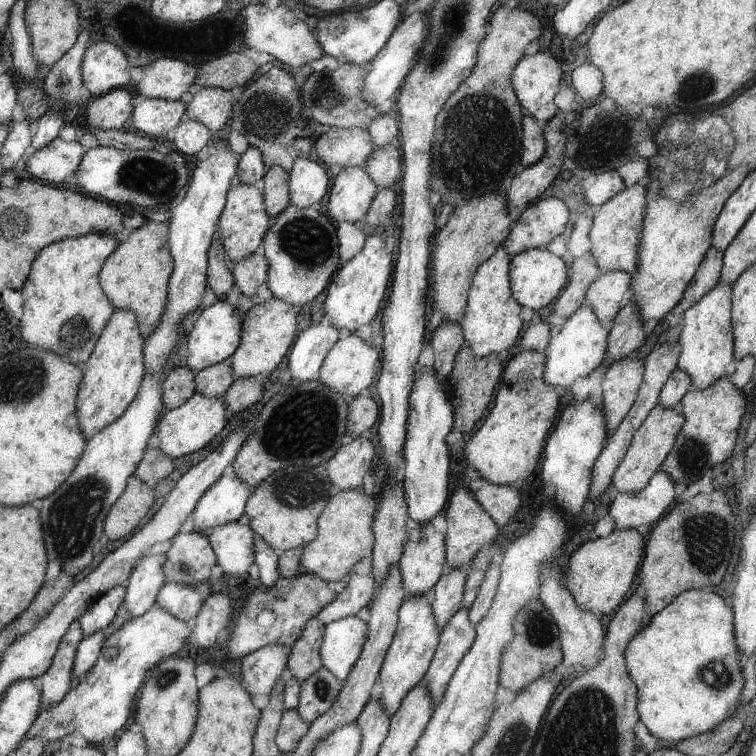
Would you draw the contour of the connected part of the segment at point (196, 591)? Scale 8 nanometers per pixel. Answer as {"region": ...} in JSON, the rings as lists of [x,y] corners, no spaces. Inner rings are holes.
{"region":[[[167,582],[157,596],[156,604],[168,609],[175,617],[192,622],[200,612],[206,596],[211,595],[210,582],[193,585]]]}

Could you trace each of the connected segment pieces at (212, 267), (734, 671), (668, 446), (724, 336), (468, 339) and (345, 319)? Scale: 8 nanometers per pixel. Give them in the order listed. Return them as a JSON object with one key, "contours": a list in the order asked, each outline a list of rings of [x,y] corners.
{"contours":[[[[214,237],[212,247],[209,248],[209,285],[220,299],[234,286],[233,276],[226,268],[227,256],[221,239]]],[[[690,589],[653,615],[651,621],[629,642],[625,661],[629,675],[638,688],[640,720],[652,736],[676,744],[712,731],[729,716],[737,714],[741,706],[738,698],[746,678],[735,632],[736,616],[732,616],[732,610],[720,595],[712,594],[708,589]]],[[[658,404],[651,410],[648,418],[634,433],[632,442],[613,476],[613,483],[619,493],[640,492],[649,483],[649,480],[661,470],[661,464],[665,462],[669,452],[679,441],[684,424],[684,414],[676,409],[667,409]]],[[[718,284],[701,301],[683,312],[682,330],[677,342],[681,352],[677,368],[691,376],[692,388],[707,389],[723,376],[730,377],[736,370],[733,355],[733,297],[732,285]]],[[[502,246],[497,248],[496,254],[492,255],[485,263],[482,263],[477,268],[476,274],[473,276],[472,289],[469,291],[468,306],[465,308],[465,316],[461,320],[461,327],[463,328],[463,337],[465,338],[464,346],[470,347],[474,352],[474,356],[478,358],[488,355],[502,354],[502,350],[510,350],[518,338],[521,338],[520,332],[522,332],[522,318],[520,318],[520,304],[514,300],[511,293],[509,270],[510,261],[513,254],[506,253]]],[[[368,237],[362,250],[351,258],[333,276],[333,282],[326,290],[326,306],[324,306],[325,321],[334,324],[338,330],[346,328],[350,332],[358,330],[364,324],[370,324],[376,314],[380,312],[380,306],[386,298],[388,282],[390,282],[392,272],[392,258],[390,252],[386,250],[382,238]]]]}

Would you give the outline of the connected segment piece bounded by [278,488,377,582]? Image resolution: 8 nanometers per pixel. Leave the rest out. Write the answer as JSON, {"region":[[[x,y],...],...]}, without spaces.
{"region":[[[362,488],[346,489],[335,494],[317,520],[320,527],[317,538],[303,547],[278,553],[279,573],[287,579],[297,577],[305,571],[314,573],[327,582],[344,580],[354,568],[354,564],[358,564],[364,556],[372,554],[376,538],[372,534],[372,518],[376,518],[374,512],[377,512],[376,496],[366,494]]]}

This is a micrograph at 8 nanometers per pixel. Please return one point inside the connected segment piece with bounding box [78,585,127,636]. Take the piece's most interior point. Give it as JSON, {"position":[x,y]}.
{"position":[99,614]}

